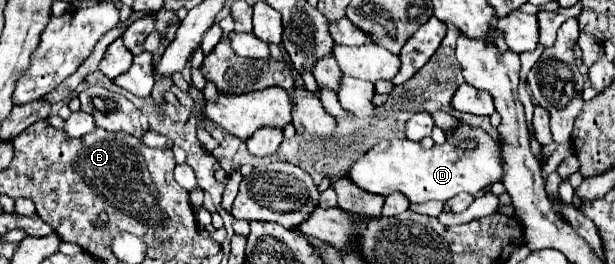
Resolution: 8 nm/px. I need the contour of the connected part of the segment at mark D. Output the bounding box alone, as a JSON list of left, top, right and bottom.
[348,123,502,203]

